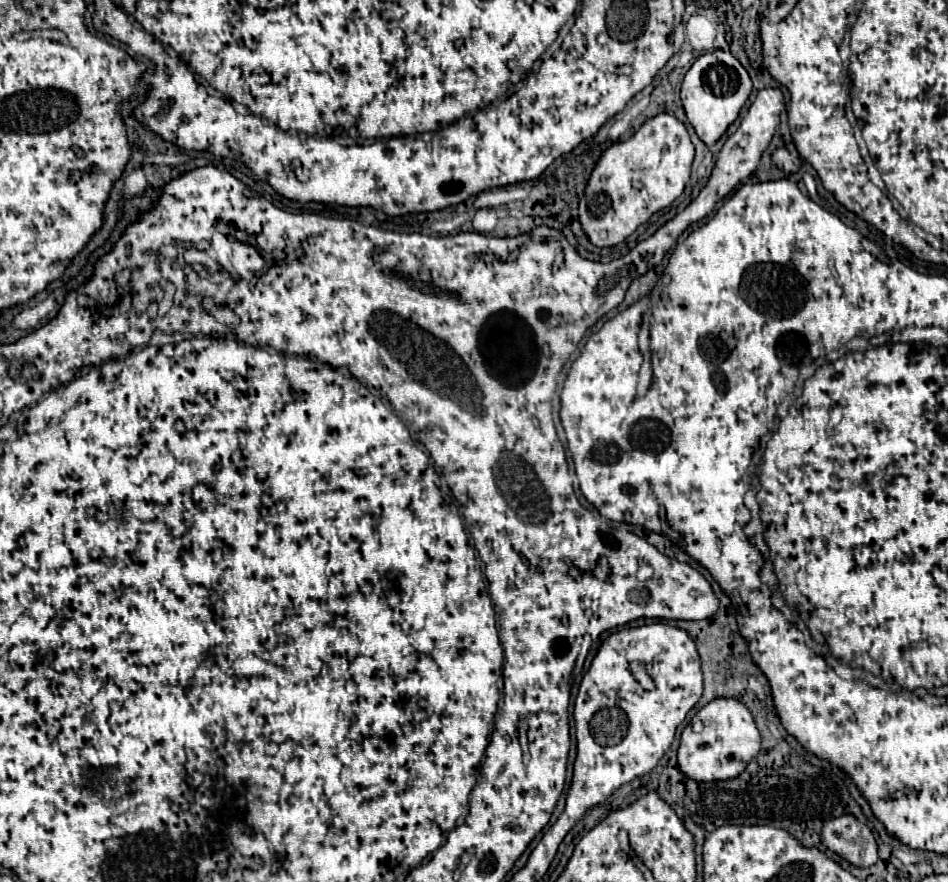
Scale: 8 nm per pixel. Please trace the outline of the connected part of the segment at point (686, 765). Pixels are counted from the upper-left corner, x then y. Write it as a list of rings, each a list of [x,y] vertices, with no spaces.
[[[718,697],[706,703],[686,725],[678,749],[678,765],[694,781],[730,779],[742,773],[760,751],[760,731],[752,711],[738,699]]]

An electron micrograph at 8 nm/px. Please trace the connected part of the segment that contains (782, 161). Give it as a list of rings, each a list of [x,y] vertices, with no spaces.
[[[776,149],[772,153],[772,161],[774,161],[774,165],[778,169],[782,169],[786,173],[796,173],[800,169],[800,159],[794,157],[794,155],[790,155],[786,149]]]

